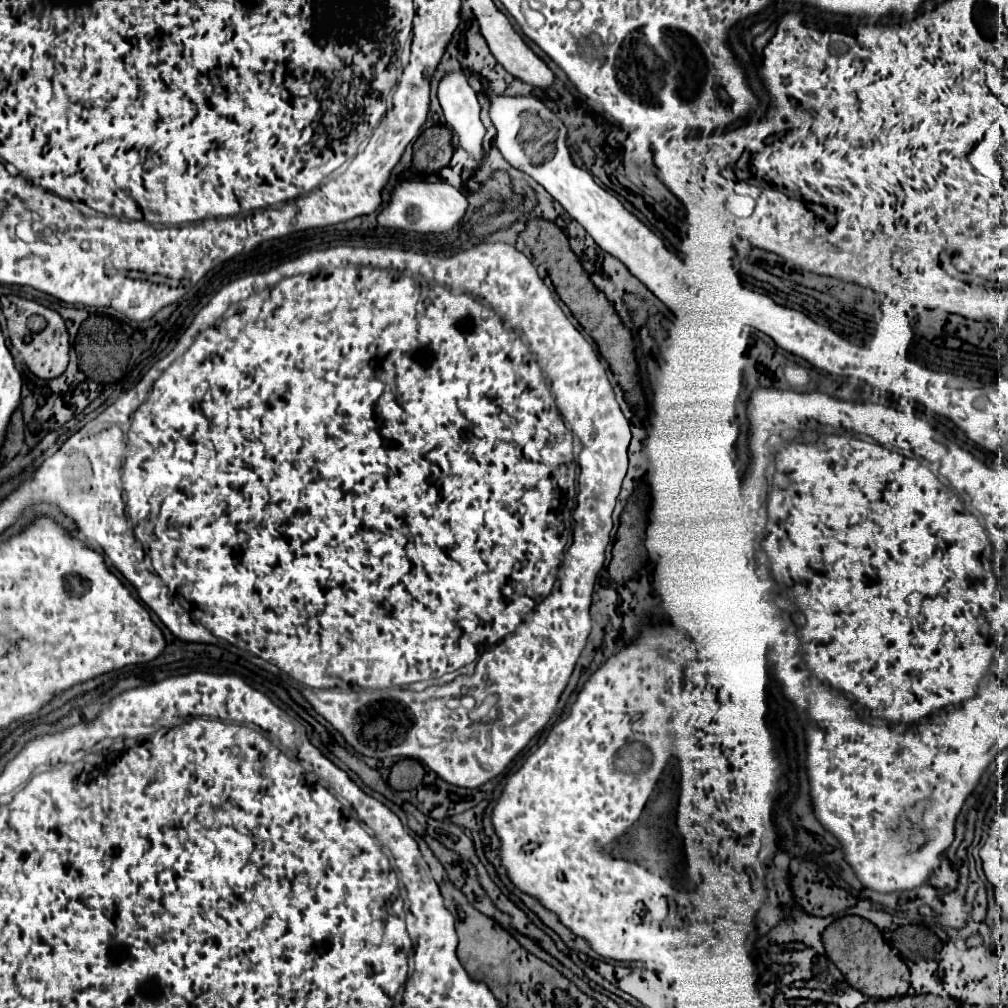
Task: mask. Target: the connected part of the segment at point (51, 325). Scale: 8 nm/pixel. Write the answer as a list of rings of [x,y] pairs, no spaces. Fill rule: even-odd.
[[[17,296],[13,298],[11,306],[3,312],[7,316],[7,330],[9,330],[12,344],[10,351],[15,363],[23,364],[41,380],[51,380],[51,378],[61,376],[67,368],[67,362],[69,362],[69,334],[67,334],[63,318],[57,312],[53,312],[33,300],[25,300],[25,298],[17,298]],[[31,316],[45,318],[45,328],[39,332],[31,330],[29,328]]]

